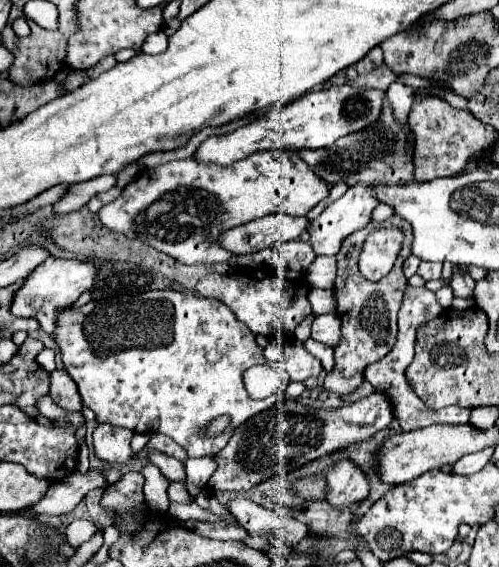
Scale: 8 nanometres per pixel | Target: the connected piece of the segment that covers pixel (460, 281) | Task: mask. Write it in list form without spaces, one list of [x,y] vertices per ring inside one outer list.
[[[454,267],[454,275],[452,275],[452,281],[450,281],[450,287],[452,287],[456,297],[462,297],[462,299],[472,301],[472,299],[474,299],[475,283],[476,282],[472,277],[468,277],[468,275],[460,275],[458,269]]]

